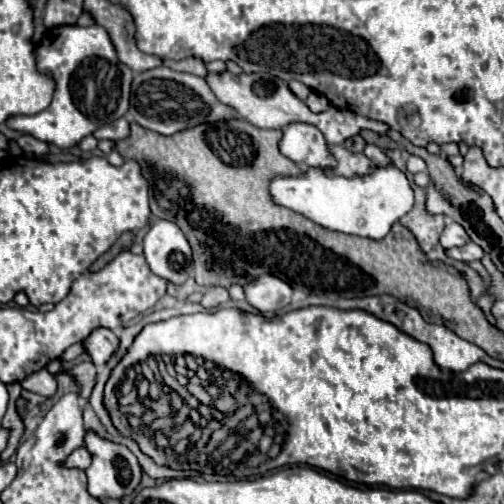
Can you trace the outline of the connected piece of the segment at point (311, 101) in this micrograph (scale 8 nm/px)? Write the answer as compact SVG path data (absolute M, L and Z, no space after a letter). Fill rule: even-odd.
M312 92L312 94L308 96L306 104L308 104L308 108L310 108L312 112L316 112L316 114L320 114L320 112L324 112L324 110L330 108L330 102L326 102L326 98L322 98L322 94L316 94L316 92Z

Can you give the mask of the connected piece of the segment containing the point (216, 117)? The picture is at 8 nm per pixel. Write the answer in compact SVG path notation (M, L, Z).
M158 66L154 70L146 70L142 74L134 74L132 82L132 98L130 98L130 110L128 118L142 128L154 130L164 136L172 136L176 132L194 128L204 122L220 122L234 118L234 108L218 102L218 98L210 92L210 86L204 78L194 74L184 74L170 70L168 66Z

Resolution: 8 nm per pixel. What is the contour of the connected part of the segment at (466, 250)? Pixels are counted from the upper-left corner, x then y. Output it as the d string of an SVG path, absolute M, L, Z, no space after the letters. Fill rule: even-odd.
M468 242L466 246L462 248L454 248L454 250L446 250L446 254L454 260L462 260L462 262L474 262L474 260L482 260L484 256L484 250L474 244L474 242Z

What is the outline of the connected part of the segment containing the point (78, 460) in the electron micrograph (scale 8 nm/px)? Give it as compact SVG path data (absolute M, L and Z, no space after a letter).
M78 448L78 450L74 450L74 452L70 454L70 458L66 460L66 466L68 466L68 468L80 468L80 470L86 470L86 468L90 466L90 462L92 462L90 452L88 452L86 448Z

